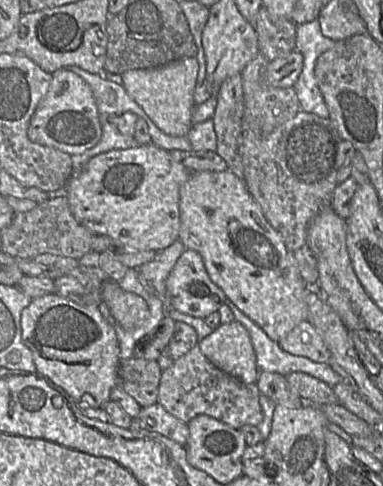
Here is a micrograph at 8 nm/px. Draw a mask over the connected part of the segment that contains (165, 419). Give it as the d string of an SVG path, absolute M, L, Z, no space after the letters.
M155 403L142 407L137 417L143 430L161 434L185 446L189 437L188 424L168 413L162 405Z

